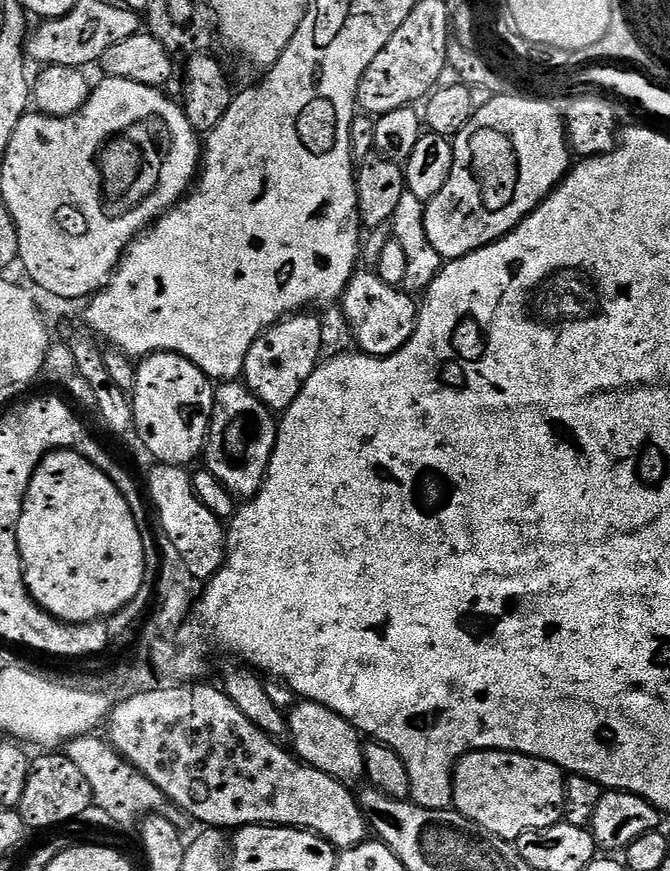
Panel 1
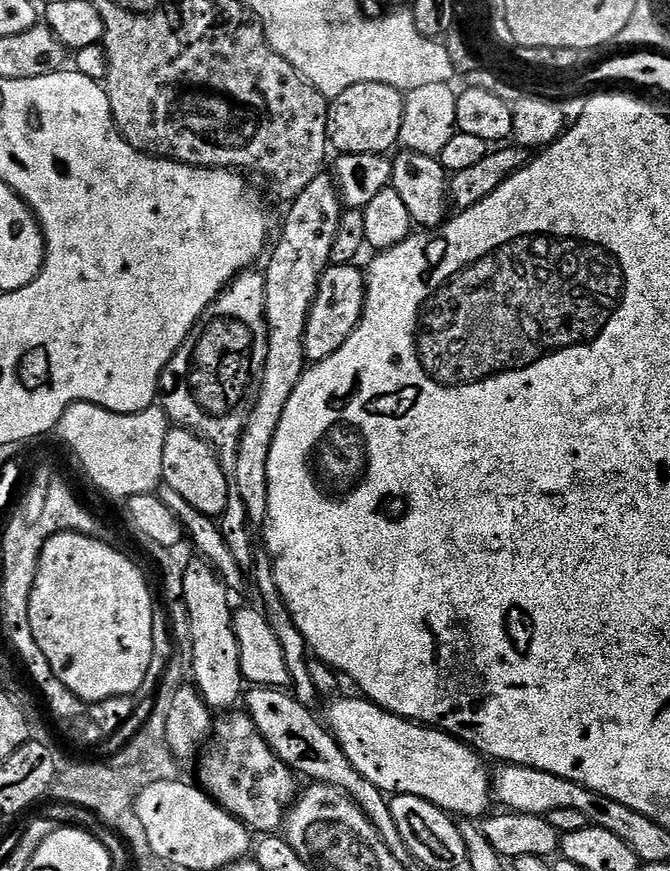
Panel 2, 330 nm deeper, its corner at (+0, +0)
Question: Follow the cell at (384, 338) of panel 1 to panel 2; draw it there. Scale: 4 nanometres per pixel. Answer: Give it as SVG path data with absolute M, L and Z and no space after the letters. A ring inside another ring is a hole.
M332 264L322 274L312 309L306 322L304 335L305 361L315 362L330 358L354 334L364 313L364 303L368 293L368 281L356 264Z

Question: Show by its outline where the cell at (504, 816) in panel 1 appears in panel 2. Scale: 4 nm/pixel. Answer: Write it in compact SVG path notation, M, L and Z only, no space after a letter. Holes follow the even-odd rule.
M348 696L345 700L336 698L331 701L332 704L328 708L328 720L326 716L326 727L331 732L334 739L340 743L342 750L346 754L346 758L350 758L350 762L354 766L354 770L358 770L358 774L362 774L362 778L366 778L370 782L374 782L374 786L378 786L381 792L385 794L395 794L397 796L403 796L405 798L415 798L418 800L424 800L427 804L433 808L440 808L443 812L447 812L456 818L484 818L489 815L490 809L488 807L494 804L494 793L492 791L492 776L488 768L484 765L485 757L481 753L477 752L475 748L469 746L465 741L449 736L448 733L440 731L435 726L425 726L418 724L414 720L404 720L401 716L395 716L393 712L388 712L384 708L378 707L377 704L372 703L367 698L359 698L355 700L354 697Z

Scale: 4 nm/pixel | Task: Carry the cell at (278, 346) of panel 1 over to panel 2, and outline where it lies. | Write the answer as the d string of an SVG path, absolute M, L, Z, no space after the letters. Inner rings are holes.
M322 174L298 194L298 198L291 201L288 217L284 220L284 229L280 237L275 237L274 247L267 257L268 268L263 269L266 282L266 310L268 311L268 365L264 367L264 382L260 386L260 397L257 398L248 423L241 434L240 445L237 448L237 465L230 473L230 484L236 489L245 512L248 515L249 525L267 525L268 511L270 510L270 490L268 489L268 463L270 462L270 446L274 446L274 434L278 430L278 422L282 422L282 410L286 410L286 402L290 402L290 394L294 394L294 386L304 376L306 361L304 358L304 335L306 322L320 285L322 274L332 264L330 250L334 250L334 238L338 238L338 224L345 214L345 207L340 198L340 190L331 175Z

